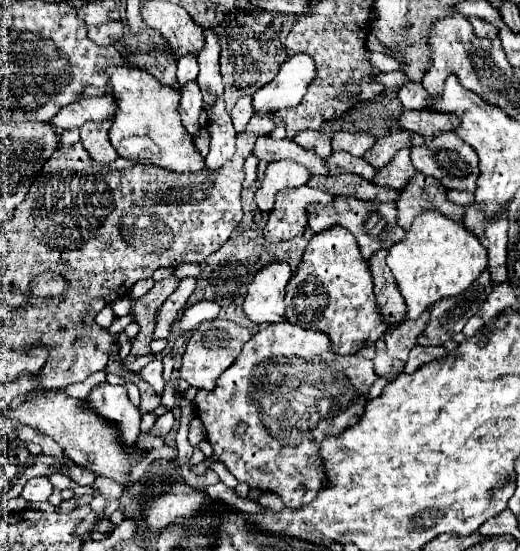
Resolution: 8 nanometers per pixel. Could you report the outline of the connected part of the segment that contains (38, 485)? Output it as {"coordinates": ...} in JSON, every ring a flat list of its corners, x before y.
{"coordinates":[[31,478,25,484,21,498,25,498,27,502,47,502,51,492,53,492,53,486,47,478]]}

